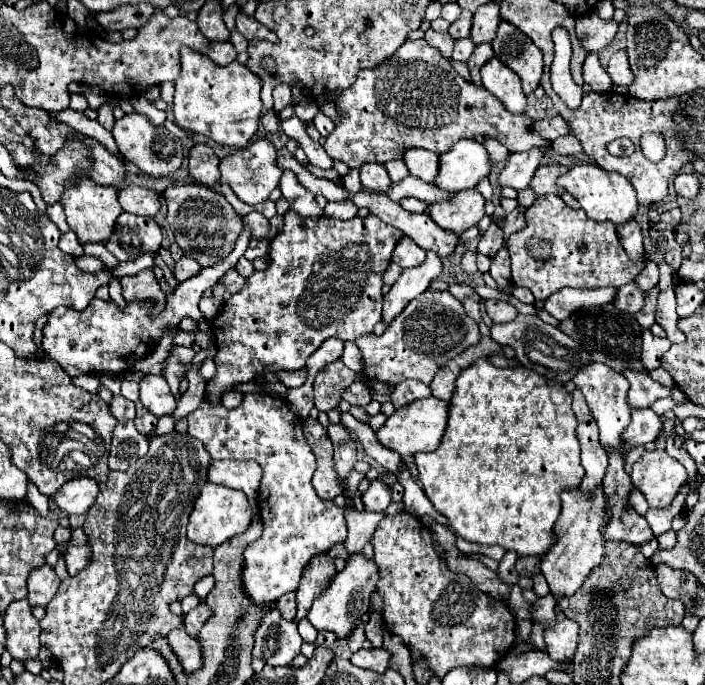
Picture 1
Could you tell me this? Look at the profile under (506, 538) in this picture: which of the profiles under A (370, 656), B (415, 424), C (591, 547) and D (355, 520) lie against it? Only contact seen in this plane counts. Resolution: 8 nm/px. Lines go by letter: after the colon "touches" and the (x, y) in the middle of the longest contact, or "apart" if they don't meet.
A: apart
B: touches (440, 439)
C: touches (557, 518)
D: apart

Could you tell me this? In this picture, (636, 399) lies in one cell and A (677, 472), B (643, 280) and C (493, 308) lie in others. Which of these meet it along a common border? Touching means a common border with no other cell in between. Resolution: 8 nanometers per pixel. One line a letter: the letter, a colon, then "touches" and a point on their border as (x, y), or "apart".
A: apart
B: apart
C: apart

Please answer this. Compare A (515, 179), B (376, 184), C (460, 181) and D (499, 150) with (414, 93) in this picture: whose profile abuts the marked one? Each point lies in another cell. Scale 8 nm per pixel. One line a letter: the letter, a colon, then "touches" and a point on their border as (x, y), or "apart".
A: touches (528, 149)
B: touches (371, 162)
C: touches (456, 143)
D: touches (498, 142)

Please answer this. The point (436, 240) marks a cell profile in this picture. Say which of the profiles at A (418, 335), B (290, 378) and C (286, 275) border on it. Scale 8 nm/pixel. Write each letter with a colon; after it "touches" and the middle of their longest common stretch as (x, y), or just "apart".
A: apart
B: apart
C: touches (388, 223)

